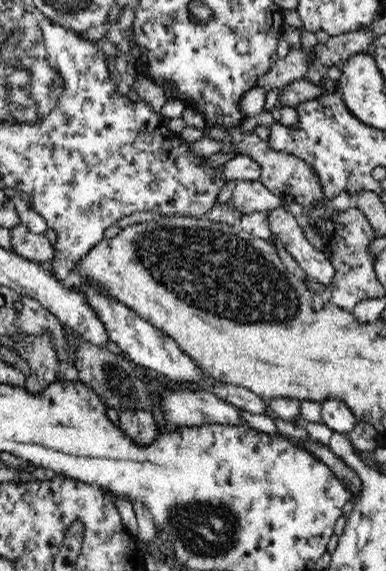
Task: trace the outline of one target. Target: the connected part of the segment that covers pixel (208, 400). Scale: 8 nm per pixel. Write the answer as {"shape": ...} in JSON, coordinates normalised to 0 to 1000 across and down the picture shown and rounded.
{"shape":[[[443,685],[422,699],[427,734],[464,748],[508,748],[508,744],[598,743],[624,744],[630,734],[622,718],[578,704],[552,688],[518,685]]]}

